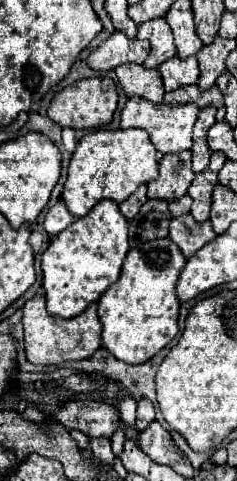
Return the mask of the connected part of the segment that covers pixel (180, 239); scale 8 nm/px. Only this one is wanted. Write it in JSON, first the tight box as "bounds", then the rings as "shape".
{"bounds":[170,215,216,259],"shape":[[[180,215],[170,221],[170,239],[180,247],[180,251],[190,259],[200,247],[216,237],[210,221],[200,225],[190,215]]]}

